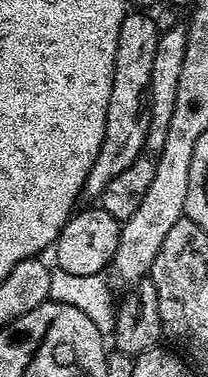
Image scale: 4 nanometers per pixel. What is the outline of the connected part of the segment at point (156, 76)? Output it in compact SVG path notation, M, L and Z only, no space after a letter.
M174 25L171 29L163 28L156 43L156 56L152 62L152 79L148 94L148 108L150 111L150 126L146 136L146 147L141 157L127 167L121 175L116 175L112 183L103 191L100 207L108 211L120 223L134 214L136 207L140 207L148 186L152 184L152 175L156 175L155 155L164 147L164 139L168 136L168 123L172 123L172 110L176 108L176 87L180 87L180 71L184 67L184 51L188 51L188 35L183 26Z

